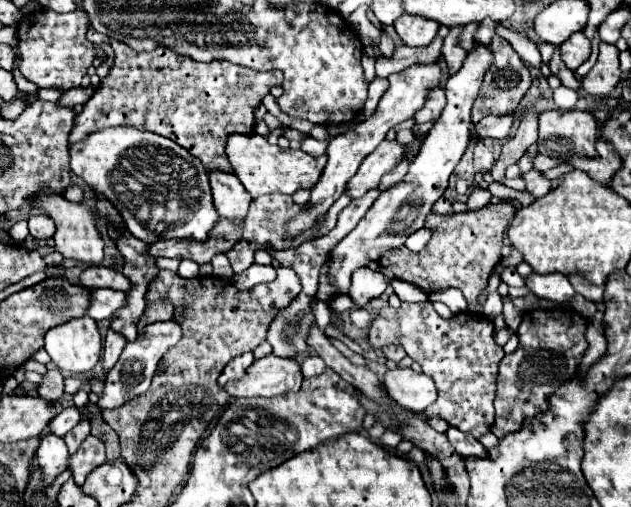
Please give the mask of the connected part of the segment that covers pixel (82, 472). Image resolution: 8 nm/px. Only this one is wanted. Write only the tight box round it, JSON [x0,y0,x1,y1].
[67,435,105,485]

